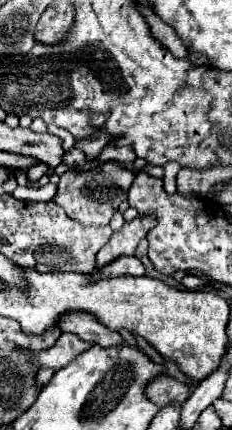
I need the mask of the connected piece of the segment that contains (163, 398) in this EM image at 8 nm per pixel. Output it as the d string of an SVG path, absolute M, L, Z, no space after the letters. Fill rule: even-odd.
M161 375L161 377L157 377L149 383L147 395L159 407L165 407L165 405L171 405L171 403L183 405L189 397L189 389L181 381L173 379L169 375Z

